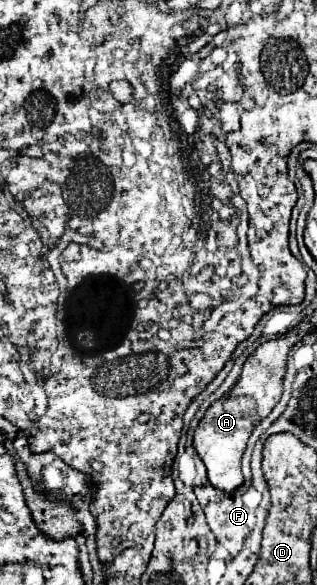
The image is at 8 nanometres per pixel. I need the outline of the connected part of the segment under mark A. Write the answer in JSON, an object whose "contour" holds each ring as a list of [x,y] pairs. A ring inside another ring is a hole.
{"contour":[[[290,331],[282,337],[270,339],[262,343],[244,363],[242,375],[238,383],[230,389],[228,395],[222,395],[212,407],[206,411],[194,433],[194,449],[206,465],[208,481],[212,487],[220,491],[234,491],[244,483],[240,461],[246,451],[248,437],[252,429],[274,409],[282,395],[282,377],[286,373],[286,357],[288,351],[296,343],[290,343]]]}

